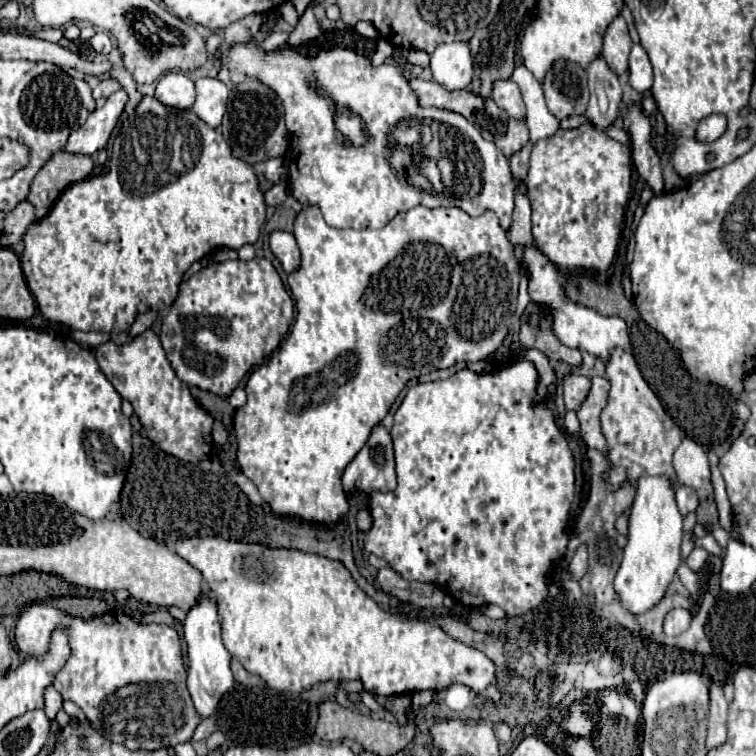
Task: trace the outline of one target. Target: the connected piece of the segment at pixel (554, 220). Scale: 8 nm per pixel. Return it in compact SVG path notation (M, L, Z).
M582 124L574 130L558 130L550 138L538 140L532 146L530 170L526 176L526 190L532 204L532 234L536 238L538 250L548 256L560 274L568 272L596 272L604 274L614 260L620 224L624 220L624 210L632 195L630 182L632 158L630 148L612 140L604 130Z

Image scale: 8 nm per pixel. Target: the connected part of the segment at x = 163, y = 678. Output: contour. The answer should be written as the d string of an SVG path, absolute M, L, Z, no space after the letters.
M32 604L20 614L14 644L26 656L40 658L48 652L50 636L58 628L66 628L70 656L56 674L54 688L64 700L80 706L98 734L130 750L158 750L190 742L202 718L186 688L182 646L172 626L140 624L116 610L86 620L46 604Z

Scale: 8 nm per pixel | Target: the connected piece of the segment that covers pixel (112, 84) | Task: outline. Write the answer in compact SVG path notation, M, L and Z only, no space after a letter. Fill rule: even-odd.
M104 78L96 88L94 88L94 98L108 98L120 88L120 82L114 78Z

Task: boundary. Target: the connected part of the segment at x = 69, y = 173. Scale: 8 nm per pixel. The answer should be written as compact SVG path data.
M56 152L52 160L36 174L28 200L46 216L60 194L74 182L84 180L94 168L92 156L74 154L74 152Z

